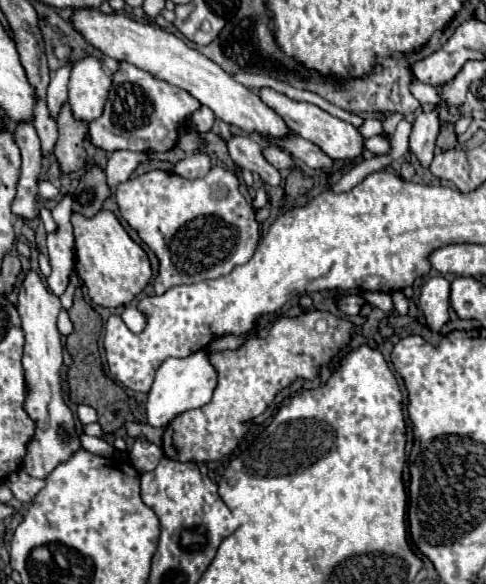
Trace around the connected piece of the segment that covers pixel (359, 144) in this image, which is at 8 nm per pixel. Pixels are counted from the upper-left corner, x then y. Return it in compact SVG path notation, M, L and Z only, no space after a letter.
M269 87L259 89L257 95L261 97L261 101L263 101L265 105L269 105L273 111L277 111L277 113L281 115L281 119L285 121L285 125L287 125L293 133L297 133L297 135L301 135L303 139L315 143L315 145L317 145L321 151L325 151L331 159L355 159L355 157L361 153L361 149L363 149L363 137L359 135L359 131L357 131L351 123L341 121L341 119L329 115L327 111L319 109L319 107L313 105L313 103L293 101L293 99L289 99L287 95L283 95L283 93L275 91L275 89L269 89Z

